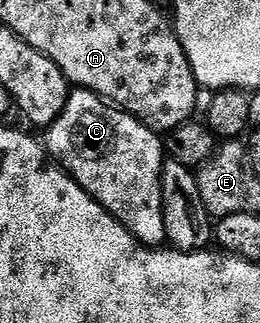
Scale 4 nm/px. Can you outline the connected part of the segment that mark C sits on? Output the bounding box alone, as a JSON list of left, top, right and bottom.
[44,88,168,247]

